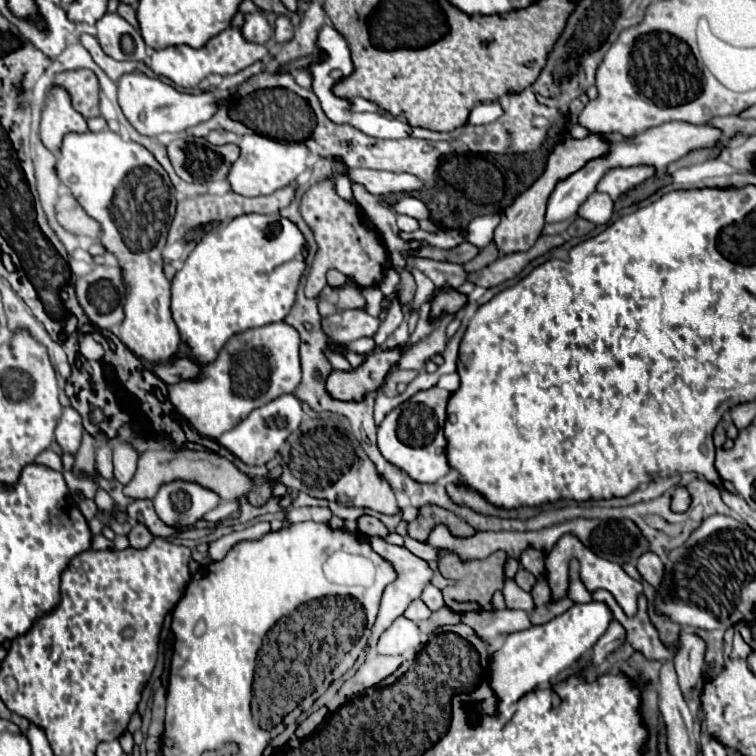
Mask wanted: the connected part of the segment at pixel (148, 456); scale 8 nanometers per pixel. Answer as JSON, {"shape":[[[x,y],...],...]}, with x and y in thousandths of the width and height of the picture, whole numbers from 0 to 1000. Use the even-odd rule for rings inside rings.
{"shape":[[[208,590],[208,593],[187,601],[187,606],[181,611],[181,624],[179,624],[176,635],[163,646],[163,653],[171,659],[179,659],[179,661],[202,659],[213,640],[221,640],[229,635],[258,638],[258,640],[290,653],[295,661],[313,661],[319,656],[327,656],[335,646],[335,635],[327,627],[321,627],[303,608],[292,606],[284,598],[258,598],[258,595],[226,598],[218,590]]]}

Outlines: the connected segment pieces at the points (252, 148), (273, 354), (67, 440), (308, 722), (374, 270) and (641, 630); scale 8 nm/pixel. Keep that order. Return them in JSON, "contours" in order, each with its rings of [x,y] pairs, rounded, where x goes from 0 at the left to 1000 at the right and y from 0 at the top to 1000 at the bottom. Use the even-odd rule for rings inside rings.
{"contours":[[[[324,177],[319,183],[319,206],[306,220],[303,228],[303,243],[306,251],[319,259],[348,259],[361,257],[364,251],[372,251],[374,246],[382,246],[398,228],[406,225],[406,209],[409,198],[398,188],[374,190],[366,185],[358,185],[345,177]]],[[[377,426],[324,437],[303,450],[284,479],[266,484],[269,495],[263,503],[224,511],[224,529],[263,574],[287,582],[295,571],[308,569],[337,540],[372,521],[390,519],[398,505],[396,452],[396,439]]],[[[83,540],[83,550],[73,566],[73,582],[83,593],[83,598],[99,601],[107,587],[107,574],[110,574],[110,563],[104,545],[97,540]]],[[[422,937],[422,939],[417,939],[414,944],[409,944],[409,947],[393,960],[393,966],[390,966],[393,976],[403,976],[406,971],[411,971],[411,968],[430,952],[430,947],[433,947],[433,937]]],[[[425,238],[417,246],[411,246],[401,259],[396,270],[396,280],[401,291],[406,294],[409,304],[417,312],[419,320],[419,333],[414,352],[406,362],[403,373],[403,389],[406,394],[419,392],[427,378],[430,378],[430,360],[443,354],[454,360],[459,368],[464,368],[472,378],[488,381],[488,378],[501,378],[515,349],[515,336],[512,328],[496,302],[488,302],[480,283],[475,280],[472,270],[454,265],[438,238]]],[[[787,780],[784,783],[784,794],[795,794],[806,802],[806,807],[811,810],[813,820],[819,820],[827,833],[829,833],[829,847],[840,860],[848,860],[856,870],[866,870],[874,873],[874,865],[893,865],[893,857],[880,857],[864,831],[864,825],[858,823],[856,815],[856,791],[848,788],[845,791],[845,810],[837,817],[829,817],[821,807],[821,802],[813,796],[811,786],[806,780]]]]}

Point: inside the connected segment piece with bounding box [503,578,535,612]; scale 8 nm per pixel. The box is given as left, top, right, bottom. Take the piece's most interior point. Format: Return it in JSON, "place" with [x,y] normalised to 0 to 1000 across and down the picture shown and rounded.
{"place":[681,790]}

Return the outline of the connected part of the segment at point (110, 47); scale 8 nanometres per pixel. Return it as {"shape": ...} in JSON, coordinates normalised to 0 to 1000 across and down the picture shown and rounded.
{"shape":[[[139,19],[128,32],[128,53],[136,69],[152,79],[189,79],[192,56],[187,42],[179,40],[157,19]]]}

